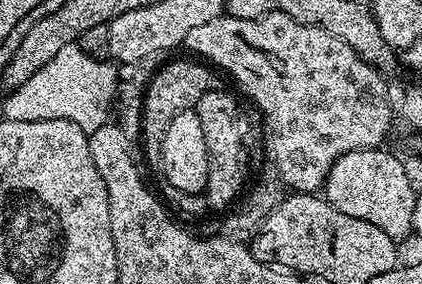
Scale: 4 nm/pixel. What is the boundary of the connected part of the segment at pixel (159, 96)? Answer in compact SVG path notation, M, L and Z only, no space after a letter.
M192 57L177 58L174 62L158 65L153 79L145 89L145 103L141 109L141 136L140 145L145 145L145 162L153 168L161 165L161 145L163 136L167 132L167 124L179 116L179 112L187 112L196 107L199 96L206 95L212 90L222 89L222 75L212 65Z

